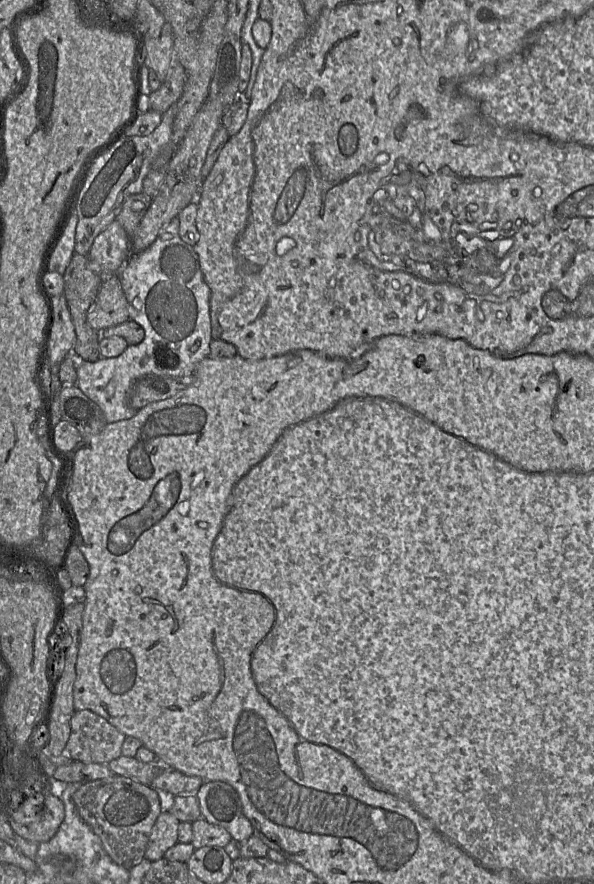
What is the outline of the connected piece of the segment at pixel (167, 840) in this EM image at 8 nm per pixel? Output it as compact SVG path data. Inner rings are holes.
M162 810L149 837L145 859L155 862L164 858L166 851L178 843L180 821L169 811Z

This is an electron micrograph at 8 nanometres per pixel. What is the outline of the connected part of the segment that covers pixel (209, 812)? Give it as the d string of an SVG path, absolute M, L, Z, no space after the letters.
M222 781L204 782L196 792L201 818L225 828L237 842L253 835L251 822L243 814L237 791Z

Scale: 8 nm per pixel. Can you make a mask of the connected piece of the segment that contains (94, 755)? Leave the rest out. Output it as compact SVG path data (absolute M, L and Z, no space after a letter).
M78 710L71 718L71 733L65 749L72 760L107 765L122 755L125 738L125 734L100 715Z

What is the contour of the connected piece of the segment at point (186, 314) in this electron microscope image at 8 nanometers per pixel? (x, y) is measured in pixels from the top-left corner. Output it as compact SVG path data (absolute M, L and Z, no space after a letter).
M173 218L166 226L162 228L156 240L149 246L145 251L132 254L127 259L126 263L119 271L120 282L123 292L128 301L128 313L131 320L140 324L144 329L144 339L137 345L128 345L125 351L117 357L104 358L101 357L96 362L86 361L81 358L75 351L74 347L69 351L66 357L71 358L74 362L75 368L77 370L77 382L76 386L93 402L95 402L102 410L106 422L108 424L117 422L119 420L130 419L136 415L137 411L129 404L129 393L133 384L143 376L146 375L158 375L158 376L170 376L179 377L186 375L193 375L196 366L204 358L209 357L210 353L210 342L212 340L211 336L211 317L210 317L210 295L211 291L209 286L204 280L203 273L199 265L199 258L195 252L193 246L186 244L179 235L179 220L178 218Z

